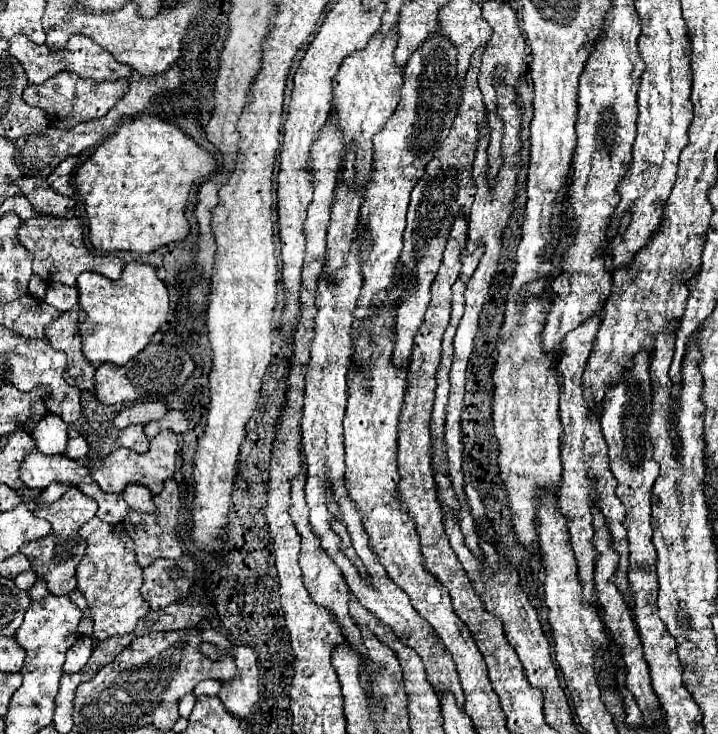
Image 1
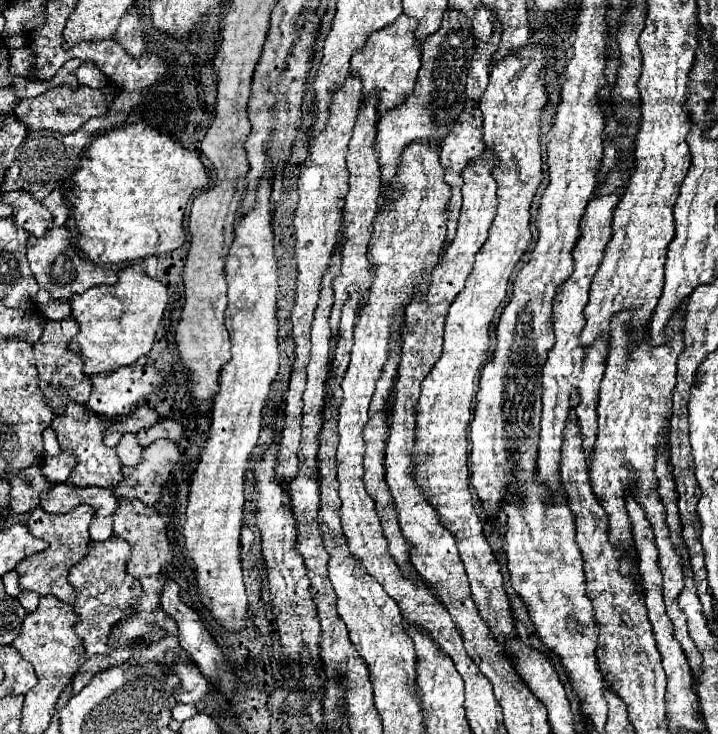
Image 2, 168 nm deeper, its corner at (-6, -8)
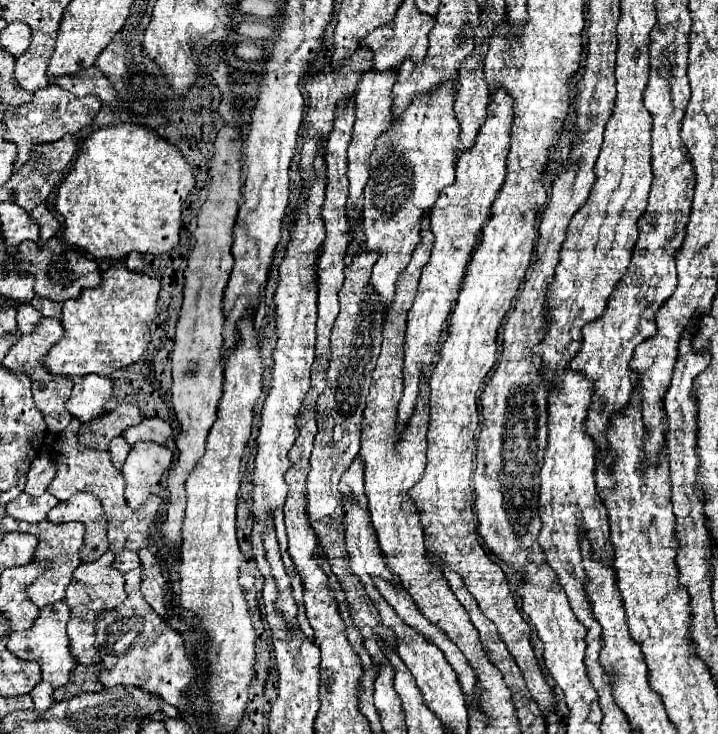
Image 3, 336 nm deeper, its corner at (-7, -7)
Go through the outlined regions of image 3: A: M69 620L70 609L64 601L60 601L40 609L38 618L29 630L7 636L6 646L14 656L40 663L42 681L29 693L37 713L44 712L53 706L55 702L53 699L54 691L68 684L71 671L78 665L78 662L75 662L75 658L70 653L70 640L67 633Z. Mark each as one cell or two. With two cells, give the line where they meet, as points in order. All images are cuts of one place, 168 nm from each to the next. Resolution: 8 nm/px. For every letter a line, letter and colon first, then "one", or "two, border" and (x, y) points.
A: one

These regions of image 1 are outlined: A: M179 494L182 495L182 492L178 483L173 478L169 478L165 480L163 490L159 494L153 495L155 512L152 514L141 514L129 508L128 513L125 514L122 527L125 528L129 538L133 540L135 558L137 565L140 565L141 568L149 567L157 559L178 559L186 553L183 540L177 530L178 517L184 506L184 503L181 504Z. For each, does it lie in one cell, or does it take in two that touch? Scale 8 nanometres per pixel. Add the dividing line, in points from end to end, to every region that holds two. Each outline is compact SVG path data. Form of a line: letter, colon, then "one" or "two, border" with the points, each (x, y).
A: one

